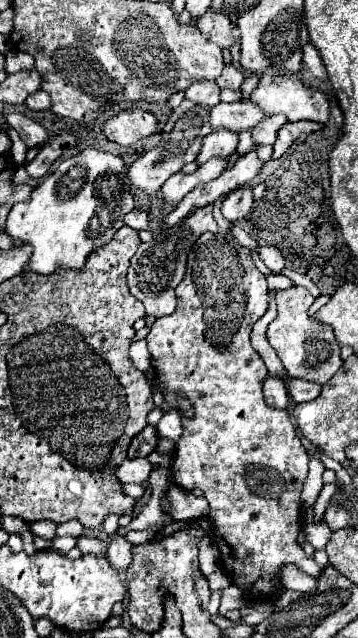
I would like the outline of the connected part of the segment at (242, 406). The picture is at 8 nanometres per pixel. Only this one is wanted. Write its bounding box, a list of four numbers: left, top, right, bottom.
[148,233,324,603]

